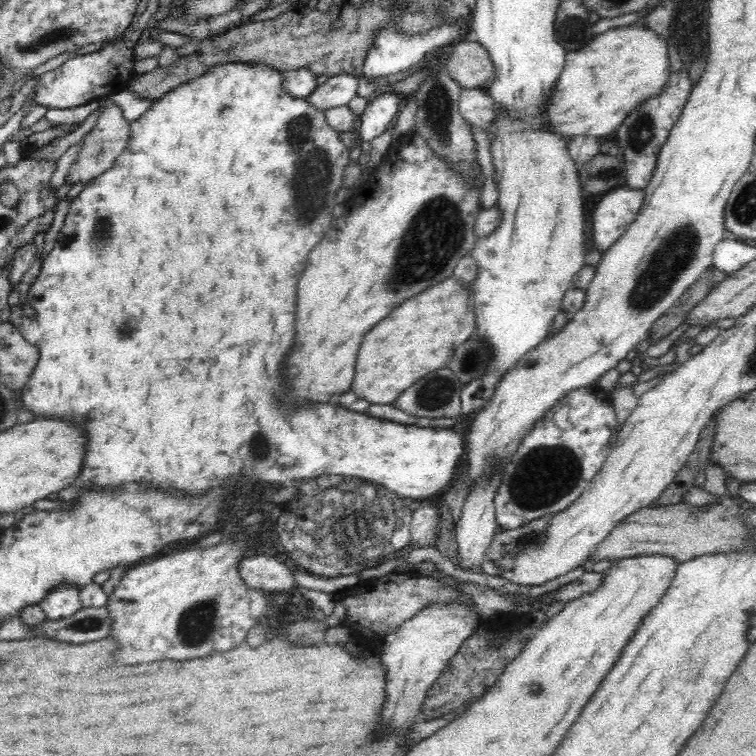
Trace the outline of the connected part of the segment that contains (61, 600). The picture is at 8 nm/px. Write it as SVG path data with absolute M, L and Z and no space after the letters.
M62 582L56 584L52 590L48 590L48 594L38 602L40 609L46 614L50 620L60 620L60 618L68 618L76 611L83 608L80 600L81 588L77 584L69 584Z

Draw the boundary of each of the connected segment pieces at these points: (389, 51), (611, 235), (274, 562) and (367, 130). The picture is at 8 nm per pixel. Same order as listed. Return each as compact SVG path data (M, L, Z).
M460 21L456 25L444 25L437 29L415 35L400 35L392 27L378 28L374 30L374 40L366 48L362 70L366 78L378 78L384 74L394 74L414 66L420 58L424 58L426 52L436 50L444 45L453 44L459 40L468 38L468 32L460 33Z
M628 187L611 190L598 202L592 214L594 246L604 254L636 218L642 206L643 190Z
M250 555L238 560L238 577L256 591L292 592L294 578L289 568L276 557Z
M393 92L380 95L370 102L357 119L355 137L359 142L370 142L382 135L396 119L402 96Z

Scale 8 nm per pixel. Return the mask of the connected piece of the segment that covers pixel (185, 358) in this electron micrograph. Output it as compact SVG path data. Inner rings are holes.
M226 63L218 65L211 71L208 71L201 77L192 79L190 82L185 82L177 86L174 90L168 91L162 98L156 102L138 119L131 122L132 132L130 134L128 146L124 152L120 154L114 161L114 166L110 170L100 173L95 179L92 179L86 184L81 193L73 199L69 204L69 211L65 217L63 227L57 234L56 242L52 250L47 254L41 266L41 271L36 280L31 284L27 294L27 299L22 304L22 322L19 324L19 332L24 340L32 344L39 351L39 358L31 378L24 384L20 391L16 393L21 408L28 409L34 413L36 417L52 417L52 419L60 418L66 422L76 422L82 424L86 434L88 434L88 444L86 444L86 458L82 464L82 474L80 474L80 484L86 488L94 488L100 486L96 490L108 490L108 486L128 486L128 484L136 484L136 486L158 486L162 490L182 490L184 494L190 496L200 496L220 484L232 484L238 482L234 480L236 476L250 476L248 480L240 480L240 486L246 484L256 484L256 482L270 482L278 484L286 484L288 482L299 481L304 478L318 478L322 474L336 474L338 477L356 476L362 478L366 482L376 482L382 484L384 488L396 492L398 496L403 498L437 498L449 486L450 482L458 472L461 464L461 457L464 455L464 440L454 430L439 427L432 428L416 428L416 426L402 426L396 422L382 420L381 418L372 418L365 413L356 412L354 410L344 410L338 404L326 402L326 404L302 404L296 406L296 410L290 410L288 404L284 402L284 394L280 392L280 366L286 358L286 354L290 352L290 346L294 342L294 322L296 322L296 286L298 280L296 274L304 272L306 268L306 260L310 250L324 238L324 234L330 230L332 224L332 208L334 208L334 196L341 187L342 176L349 161L349 151L346 146L340 141L339 133L335 132L326 122L324 111L320 111L306 102L306 99L294 98L282 89L283 74L266 67L266 65L244 65L244 63Z

